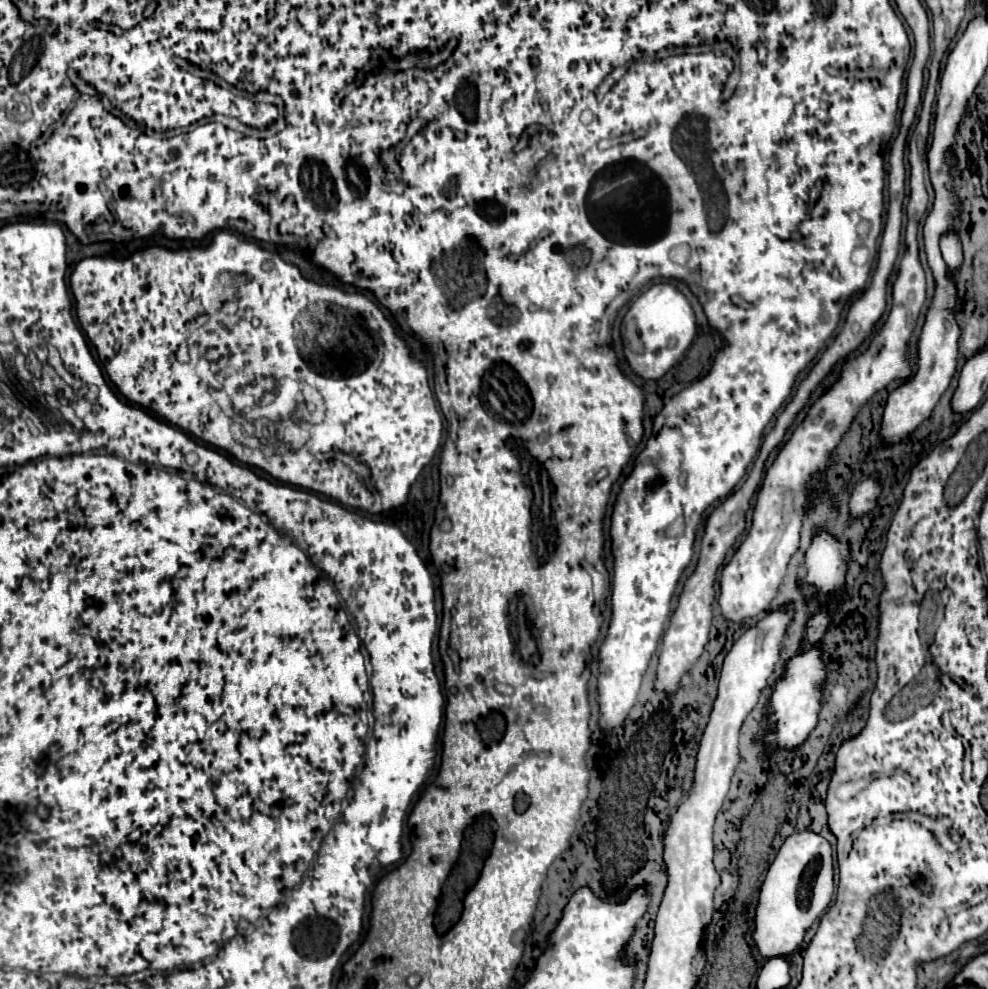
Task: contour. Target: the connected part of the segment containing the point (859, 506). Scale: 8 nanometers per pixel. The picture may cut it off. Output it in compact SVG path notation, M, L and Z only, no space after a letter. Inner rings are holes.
M873 478L859 482L851 494L851 500L849 500L851 516L863 516L863 514L871 512L875 506L875 500L879 496L879 490L881 490L879 482Z

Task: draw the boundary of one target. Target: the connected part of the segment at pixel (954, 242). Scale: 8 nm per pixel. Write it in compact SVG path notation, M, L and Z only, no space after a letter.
M947 232L947 236L941 236L941 254L947 262L947 266L953 272L959 272L963 264L963 252L961 252L961 240L957 232Z

